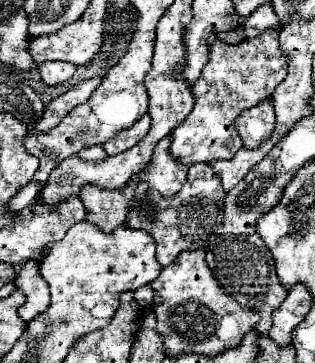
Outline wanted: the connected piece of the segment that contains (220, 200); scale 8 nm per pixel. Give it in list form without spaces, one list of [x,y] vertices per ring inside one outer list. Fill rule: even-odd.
[[[194,164],[190,166],[188,170],[188,180],[186,184],[182,186],[180,192],[176,192],[174,196],[170,198],[164,198],[160,194],[156,194],[152,190],[150,194],[150,200],[154,202],[156,206],[156,212],[158,212],[158,218],[154,222],[148,222],[144,218],[139,217],[139,219],[134,219],[134,214],[132,219],[130,219],[130,211],[127,214],[126,226],[132,229],[146,230],[148,234],[152,234],[154,242],[156,242],[156,260],[162,264],[162,266],[168,266],[176,260],[176,256],[182,252],[182,250],[196,250],[196,248],[208,248],[210,246],[210,238],[216,234],[216,228],[218,224],[222,222],[222,216],[224,216],[224,188],[222,188],[222,182],[220,182],[220,176],[218,172],[212,170],[210,164]]]

